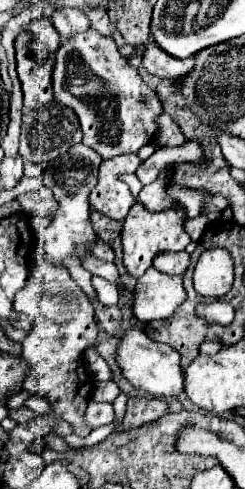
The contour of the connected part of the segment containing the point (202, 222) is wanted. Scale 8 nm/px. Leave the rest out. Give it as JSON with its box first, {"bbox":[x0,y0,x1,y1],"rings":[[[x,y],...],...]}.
{"bbox":[184,214,208,242],"rings":[[[200,214],[200,216],[184,222],[184,230],[186,230],[186,234],[190,236],[192,242],[198,242],[198,240],[200,240],[200,236],[202,236],[204,230],[206,230],[206,226],[208,226],[208,218],[206,218],[204,214]]]}

